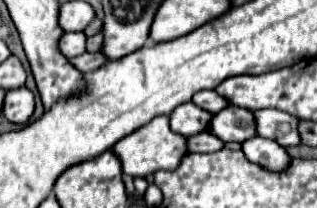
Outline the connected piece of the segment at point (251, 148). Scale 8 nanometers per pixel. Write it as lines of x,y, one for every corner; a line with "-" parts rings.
254,136
254,138
246,140
242,144
242,152
246,154
246,158
250,162
254,162
270,172
282,172
292,162
290,154
282,146
278,146
274,140
262,138
262,136

